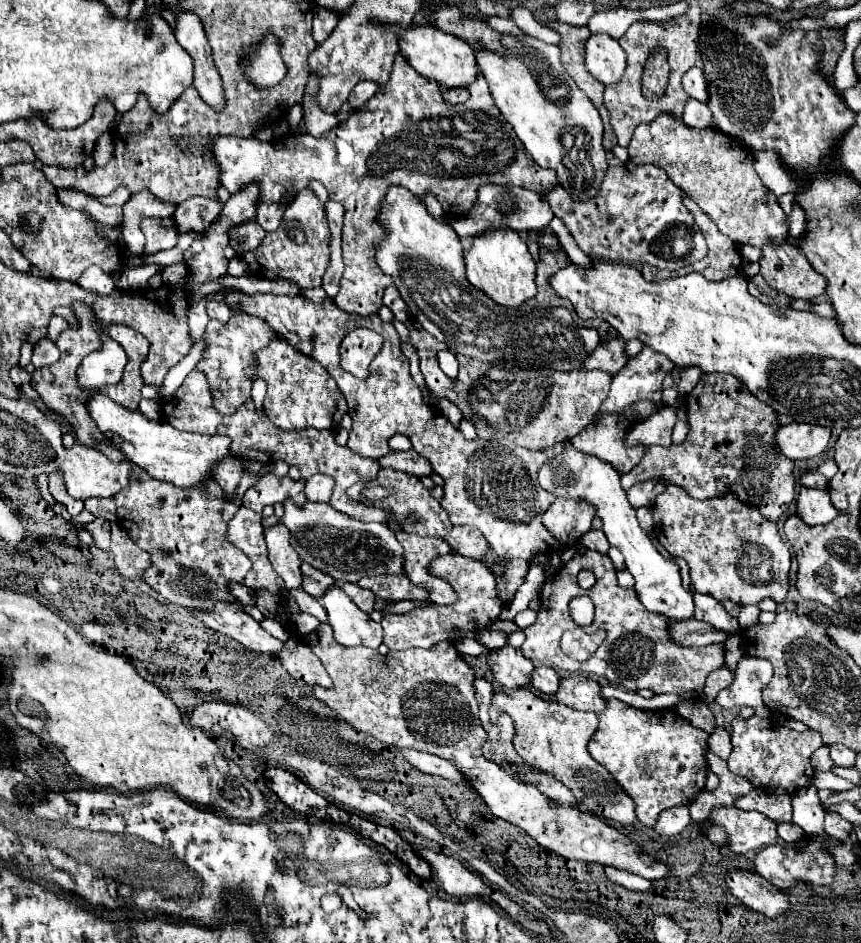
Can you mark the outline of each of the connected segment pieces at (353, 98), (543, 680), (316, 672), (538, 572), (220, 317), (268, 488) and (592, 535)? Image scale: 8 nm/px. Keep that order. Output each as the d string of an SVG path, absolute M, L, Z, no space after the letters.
M360 81L360 83L352 89L352 93L350 93L350 97L348 97L348 103L350 103L352 107L360 107L360 105L364 105L370 97L374 97L380 89L382 89L382 87L380 87L378 83L374 83L374 81Z
M536 667L536 671L532 673L532 685L544 695L556 695L560 677L552 667Z
M290 639L288 651L280 655L280 663L294 679L304 681L310 687L332 687L332 679L328 677L324 665L320 663L320 659L316 659L316 655L312 655L312 651L304 643Z
M532 565L532 567L530 567L530 571L528 571L528 575L526 575L526 579L524 579L524 583L522 583L522 585L520 585L520 589L516 591L514 601L508 605L508 609L506 609L506 611L502 611L502 613L500 613L500 619L508 619L508 621L510 621L510 619L514 619L514 615L516 615L516 613L520 613L520 611L528 609L528 603L530 603L532 599L538 599L538 593L540 593L542 583L544 583L542 567Z
M206 299L206 313L210 319L216 319L220 323L226 323L230 319L230 307L226 307L226 303L218 303L218 301L210 301Z
M268 473L244 493L242 505L260 513L267 505L282 503L282 497L292 497L296 503L304 503L304 479L294 481L290 475L280 479L274 473Z
M588 531L584 537L580 537L580 547L596 549L600 553L608 553L610 543L608 543L608 539L604 537L602 531Z

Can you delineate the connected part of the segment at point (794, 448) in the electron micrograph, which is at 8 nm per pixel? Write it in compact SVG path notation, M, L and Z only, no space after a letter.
M790 423L780 427L776 439L788 459L810 459L824 453L830 441L830 429L810 423Z

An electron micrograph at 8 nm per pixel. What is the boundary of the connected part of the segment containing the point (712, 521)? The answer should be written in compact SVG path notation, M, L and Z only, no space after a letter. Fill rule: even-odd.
M668 485L668 489L656 497L656 503L652 507L654 515L654 535L662 545L666 545L670 555L682 557L690 567L690 585L698 593L712 595L716 601L734 601L736 605L758 605L762 599L772 599L776 603L782 603L788 591L788 569L790 569L790 551L782 543L778 529L774 523L768 523L762 519L762 515L740 503L734 495L716 497L710 501L696 501L688 497L688 493L680 487ZM664 507L670 507L670 513L666 515ZM774 555L774 571L766 571L766 563L770 563L770 557ZM764 563L764 573L758 575L760 567Z

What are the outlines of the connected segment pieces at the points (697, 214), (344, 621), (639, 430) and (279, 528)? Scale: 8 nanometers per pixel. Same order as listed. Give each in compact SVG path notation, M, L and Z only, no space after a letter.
M682 191L682 201L684 201L686 209L690 209L690 213L694 215L696 225L704 233L706 245L708 245L708 255L702 261L698 261L696 265L692 265L692 271L704 273L704 277L708 281L720 281L722 277L742 275L744 264L738 255L736 243L732 243L726 235L722 235L720 229L716 227L716 223L710 221L710 217L704 215L684 191Z
M330 587L330 591L322 597L322 605L328 611L328 623L334 629L338 645L364 645L370 649L380 647L384 635L382 625L370 621L368 615L360 611L340 587Z
M676 399L674 405L666 405L658 409L656 413L652 413L648 419L644 419L644 423L640 423L640 427L632 427L632 431L628 431L628 435L624 437L624 445L628 447L636 447L636 445L670 447L672 427L678 421L676 417L678 405L680 405L680 399Z
M276 523L274 527L264 531L268 541L268 559L274 571L282 577L286 589L302 589L302 559L290 545L290 531L284 523Z

